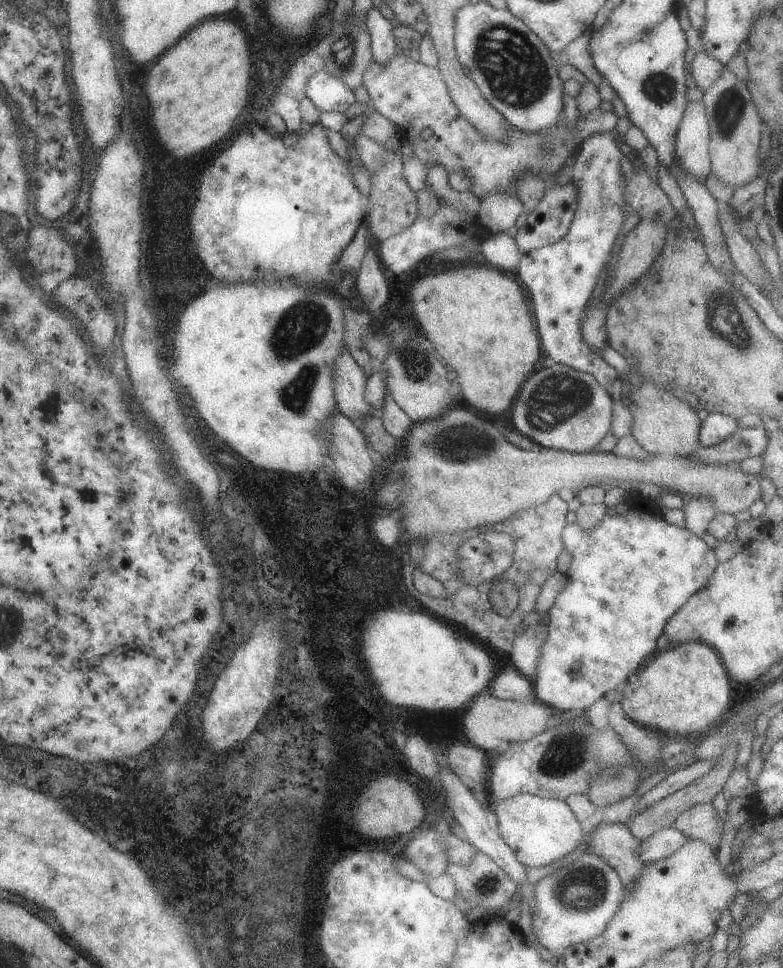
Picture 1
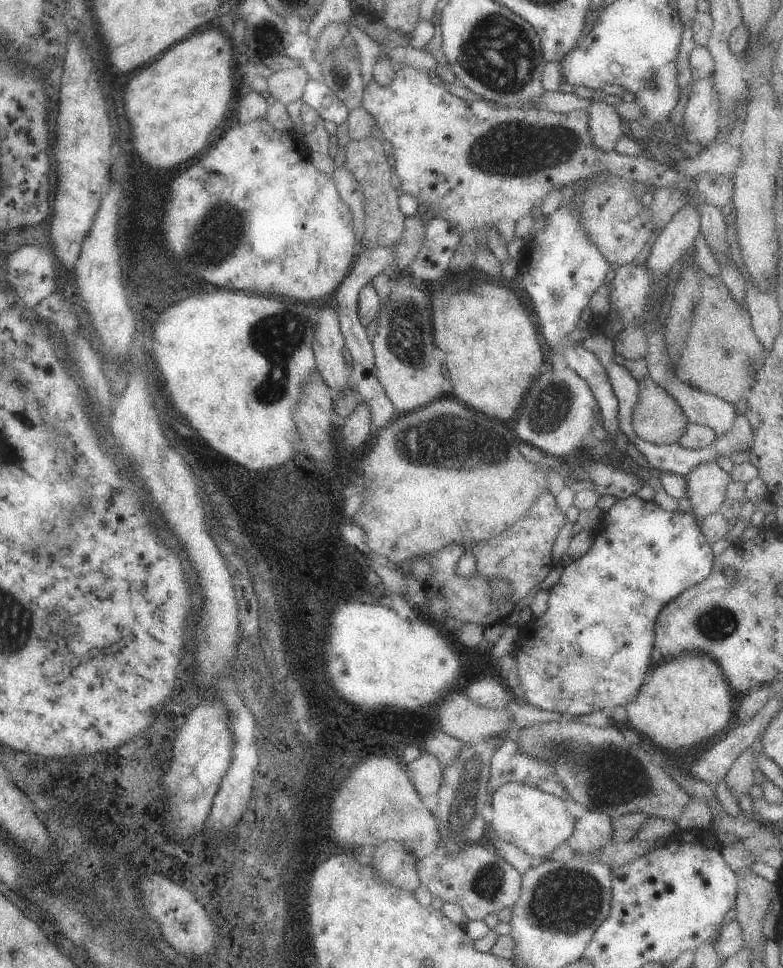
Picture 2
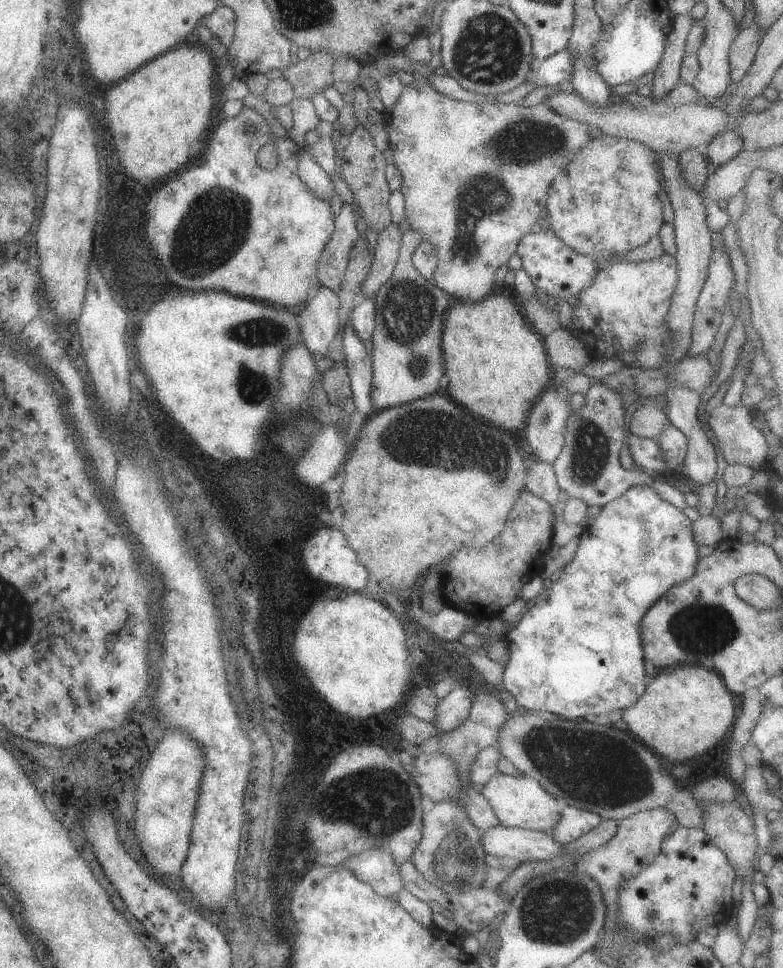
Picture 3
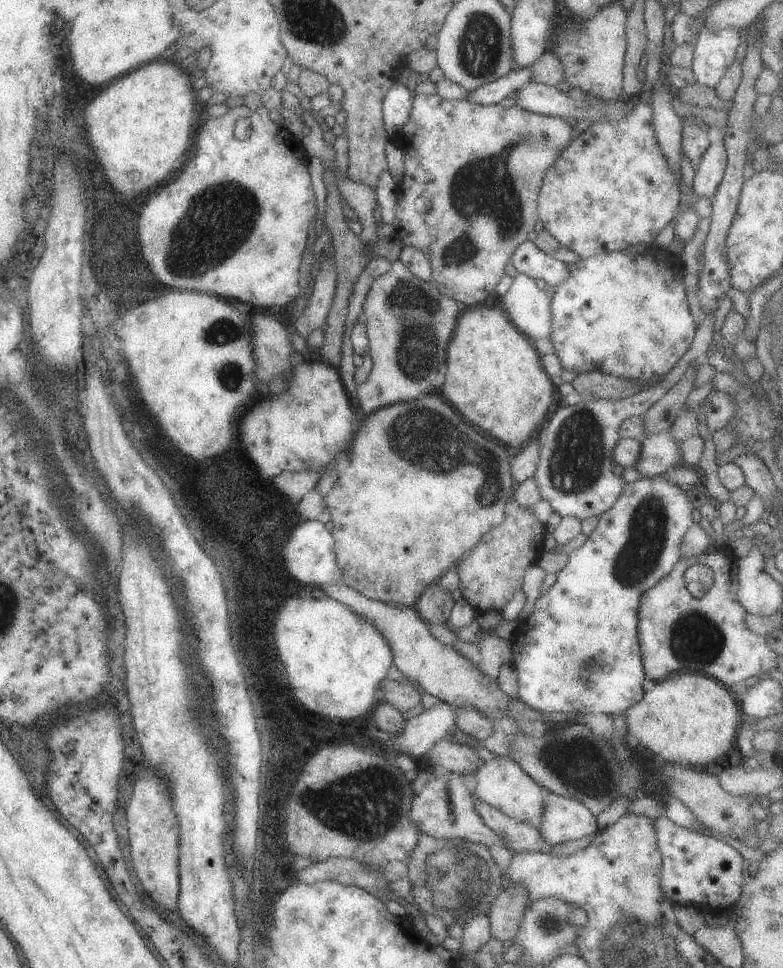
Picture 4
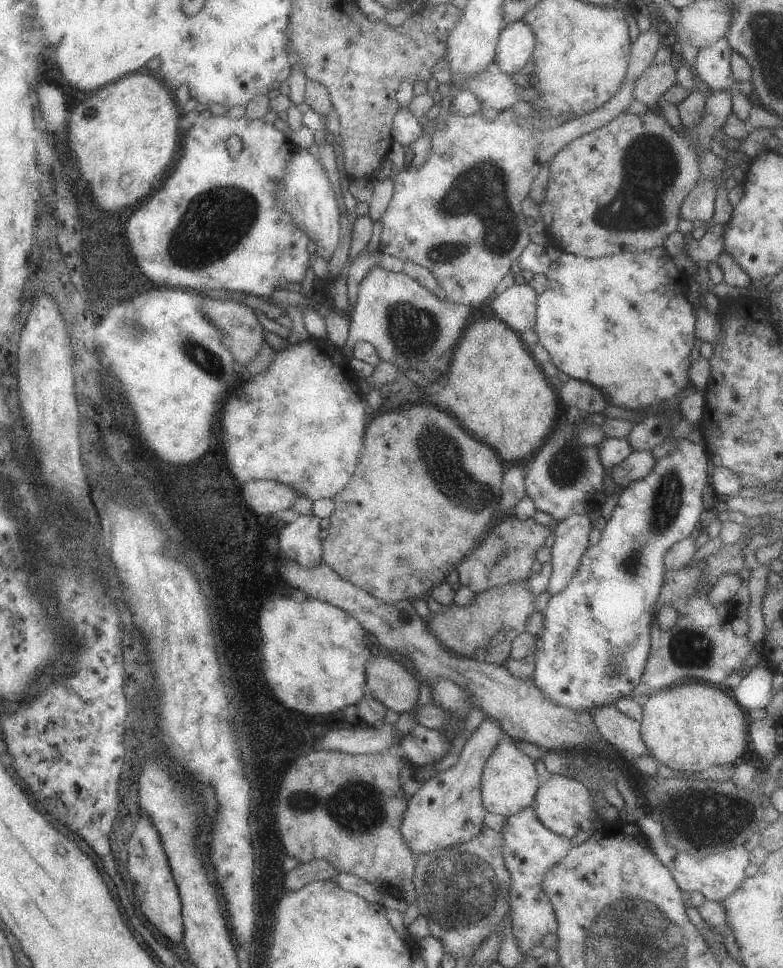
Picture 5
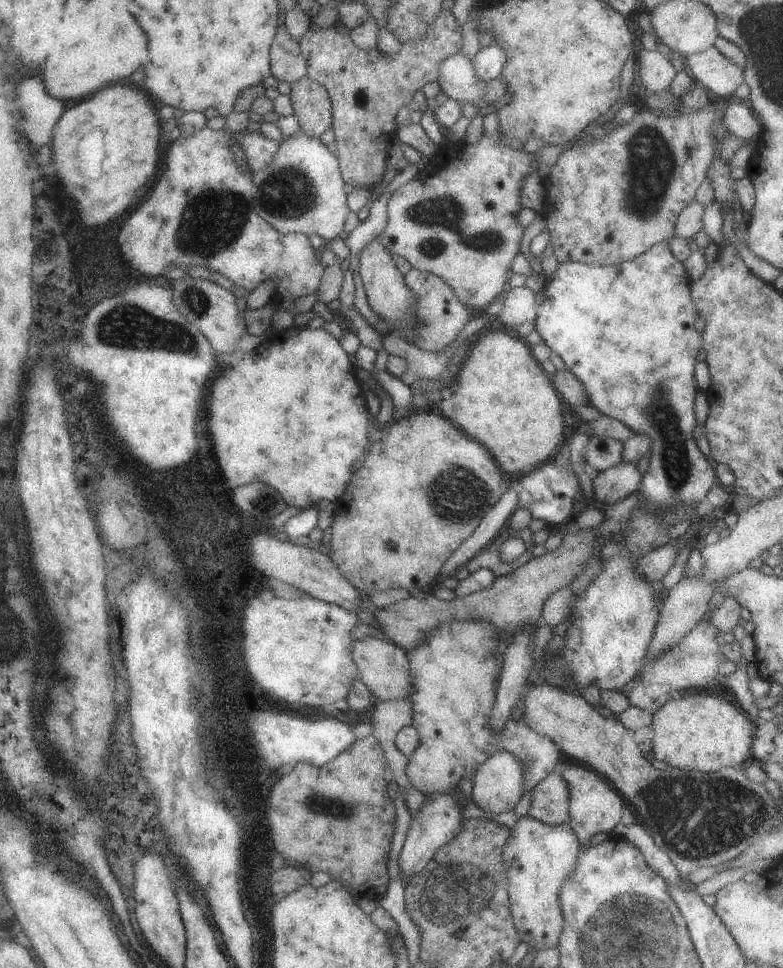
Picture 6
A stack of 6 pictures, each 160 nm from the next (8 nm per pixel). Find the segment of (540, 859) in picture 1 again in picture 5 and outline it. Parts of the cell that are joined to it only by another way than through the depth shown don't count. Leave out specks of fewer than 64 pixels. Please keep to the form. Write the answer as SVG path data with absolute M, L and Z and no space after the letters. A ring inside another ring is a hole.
M501 736L497 746L489 754L480 775L480 802L485 813L509 817L523 808L532 806L539 786L533 763L534 760L515 748L509 737Z

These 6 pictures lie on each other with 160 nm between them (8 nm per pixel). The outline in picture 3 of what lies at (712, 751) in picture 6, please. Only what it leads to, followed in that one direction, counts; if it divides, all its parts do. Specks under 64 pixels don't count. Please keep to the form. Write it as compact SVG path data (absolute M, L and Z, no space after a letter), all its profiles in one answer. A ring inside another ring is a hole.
M673 665L648 678L637 702L622 712L626 729L649 750L668 760L689 760L713 748L732 728L735 706L720 677L701 665Z

